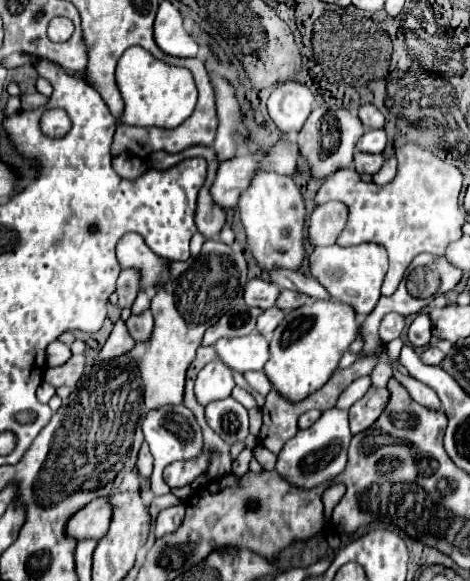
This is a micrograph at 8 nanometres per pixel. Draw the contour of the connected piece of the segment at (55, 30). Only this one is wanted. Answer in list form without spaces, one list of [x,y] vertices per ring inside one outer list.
[[[55,17],[55,19],[49,21],[47,35],[49,35],[51,41],[55,41],[55,43],[67,41],[71,33],[73,33],[73,23],[67,17]]]

